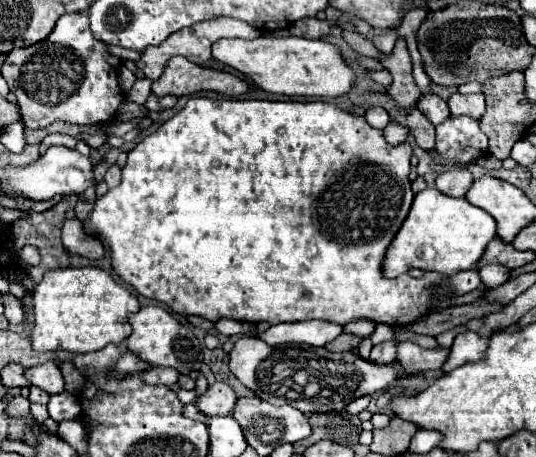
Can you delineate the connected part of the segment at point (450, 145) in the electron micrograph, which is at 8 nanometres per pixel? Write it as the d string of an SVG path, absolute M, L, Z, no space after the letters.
M458 115L448 117L436 127L436 151L456 161L470 163L488 149L488 139L476 119Z

